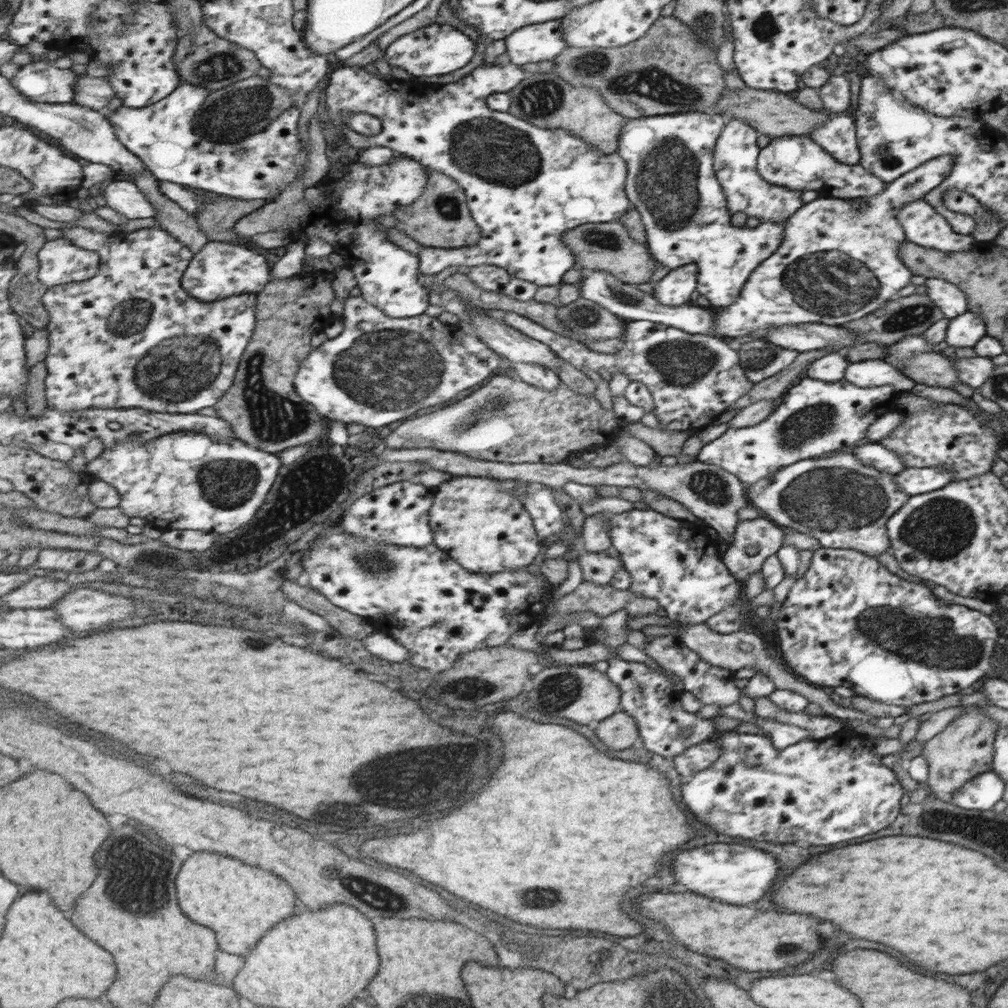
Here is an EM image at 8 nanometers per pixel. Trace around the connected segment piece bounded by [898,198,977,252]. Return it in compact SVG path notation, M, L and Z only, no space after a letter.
M917 199L901 208L898 215L907 236L907 242L919 247L933 248L939 252L971 251L977 245L972 236L951 231L947 222L925 202Z

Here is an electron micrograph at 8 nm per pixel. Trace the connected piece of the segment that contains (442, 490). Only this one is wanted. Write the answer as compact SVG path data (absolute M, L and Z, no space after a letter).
M454 475L437 486L436 499L430 511L434 544L448 552L468 572L495 574L529 566L542 556L545 547L536 529L535 520L517 497L500 488L500 482L491 476Z

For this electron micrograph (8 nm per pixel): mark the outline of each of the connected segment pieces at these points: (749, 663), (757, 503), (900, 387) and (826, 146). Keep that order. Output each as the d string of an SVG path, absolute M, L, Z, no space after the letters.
M704 622L696 625L687 625L678 632L680 641L692 651L699 655L701 661L709 662L709 665L717 666L734 672L734 678L744 679L751 678L755 673L765 673L773 682L775 690L791 690L804 696L808 702L816 703L825 710L826 715L834 717L839 721L855 721L855 710L835 704L829 698L829 691L818 686L798 682L793 673L785 666L785 662L771 658L765 651L763 639L755 633L745 632L745 630L737 630L729 634L719 634L711 630Z
M834 453L828 457L801 460L788 467L777 469L771 478L761 479L757 483L745 485L749 506L760 510L765 518L777 525L793 528L801 534L815 538L821 547L853 548L859 552L877 557L889 551L890 541L887 535L887 520L907 502L907 492L896 484L892 473L881 472L861 462L851 453Z
M881 359L849 363L843 371L843 379L859 388L890 384L898 394L907 392L914 382Z
M834 114L807 136L843 164L854 165L859 160L854 120L846 115Z

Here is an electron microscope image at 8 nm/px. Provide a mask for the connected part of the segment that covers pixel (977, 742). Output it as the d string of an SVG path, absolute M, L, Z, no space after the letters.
M964 709L942 732L922 744L923 756L928 764L927 786L934 796L949 802L958 788L981 772L992 770L993 741L998 727L978 709Z

